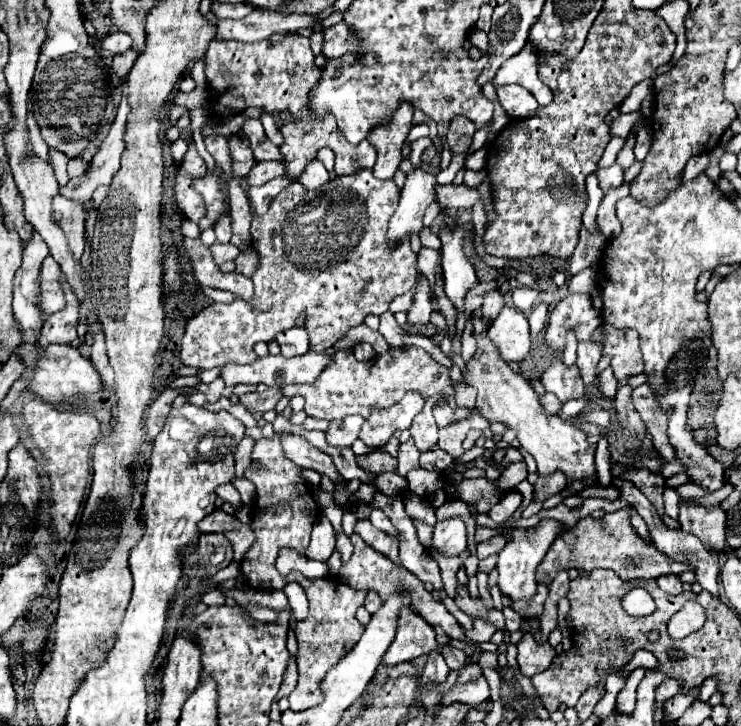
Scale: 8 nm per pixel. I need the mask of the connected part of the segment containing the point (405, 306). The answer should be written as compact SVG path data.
M416 286L410 292L406 292L402 296L396 296L390 304L390 312L408 312L414 304L414 292L416 292Z

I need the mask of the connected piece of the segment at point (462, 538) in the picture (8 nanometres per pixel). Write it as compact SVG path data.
M454 516L454 518L448 518L444 522L436 522L432 546L436 550L440 550L444 556L462 554L468 548L464 520L460 516Z

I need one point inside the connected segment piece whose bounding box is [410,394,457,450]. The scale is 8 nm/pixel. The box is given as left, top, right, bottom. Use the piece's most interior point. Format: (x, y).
(424, 431)

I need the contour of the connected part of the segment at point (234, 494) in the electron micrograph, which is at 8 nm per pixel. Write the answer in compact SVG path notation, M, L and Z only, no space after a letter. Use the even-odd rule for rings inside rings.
M224 484L224 486L220 486L220 488L218 488L218 496L224 498L226 502L230 502L236 510L240 510L240 508L244 506L244 502L242 502L242 498L240 498L240 492L238 492L232 484Z

